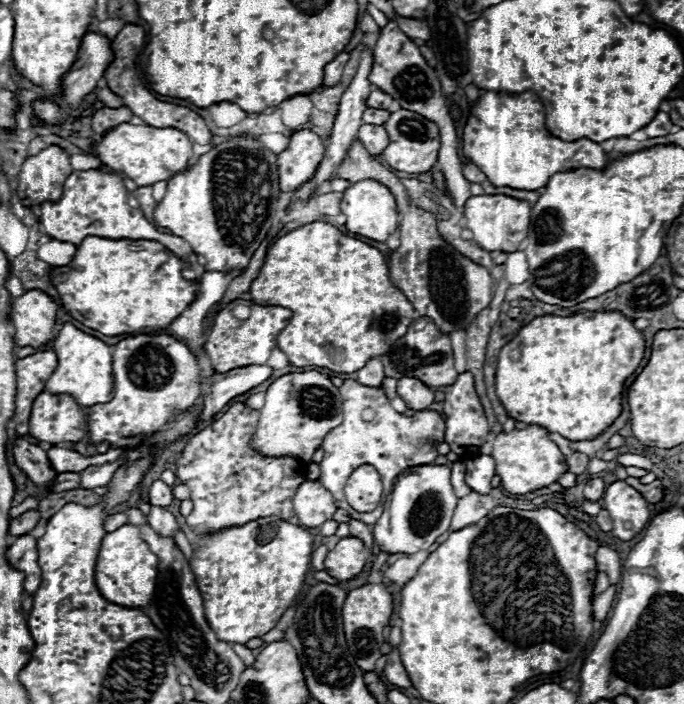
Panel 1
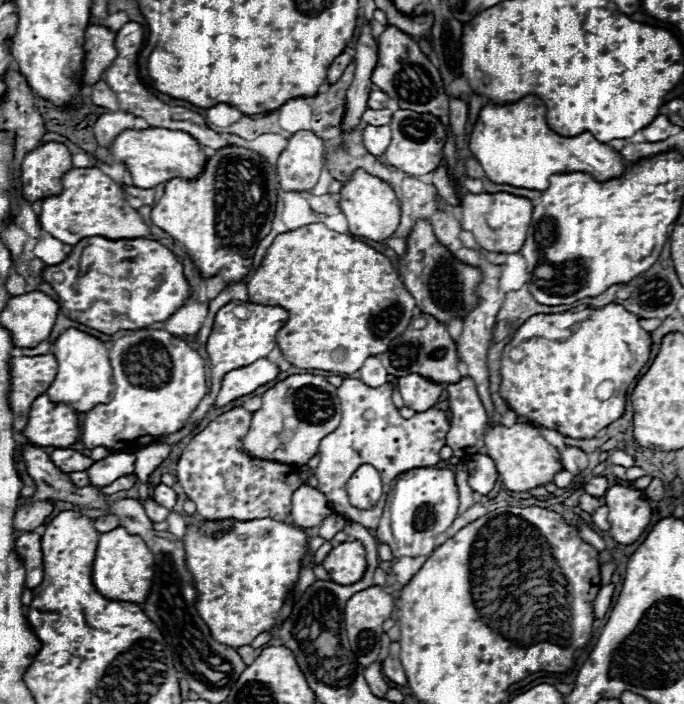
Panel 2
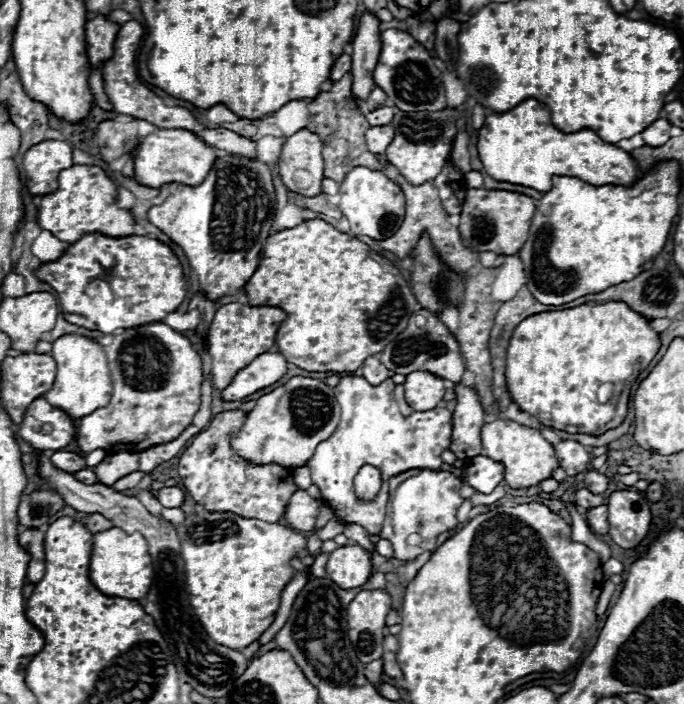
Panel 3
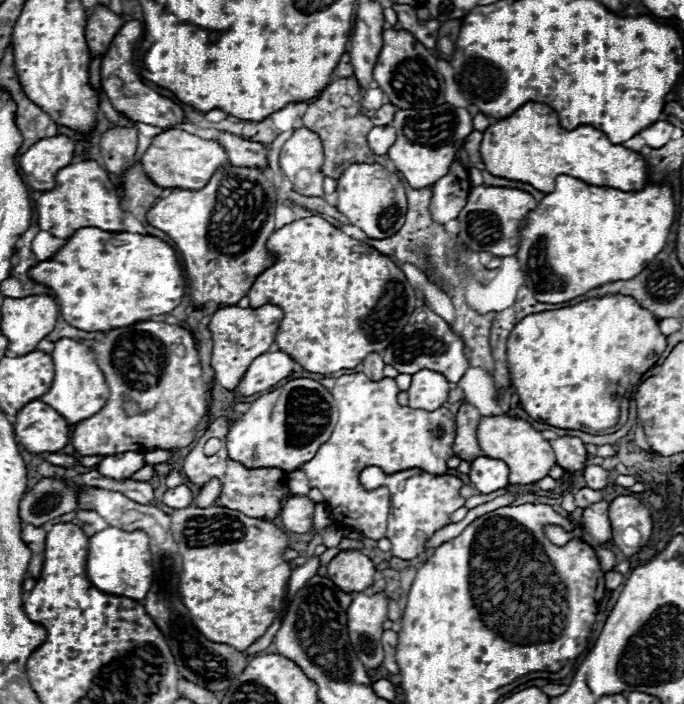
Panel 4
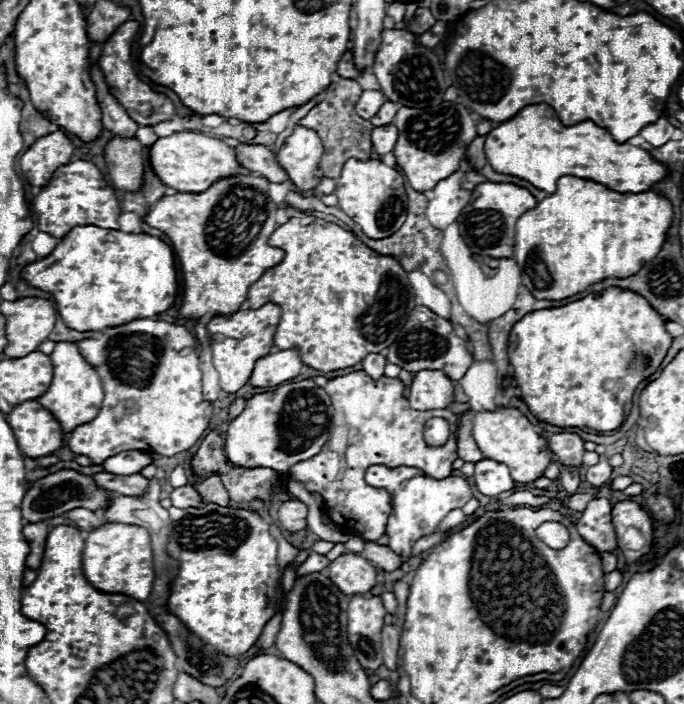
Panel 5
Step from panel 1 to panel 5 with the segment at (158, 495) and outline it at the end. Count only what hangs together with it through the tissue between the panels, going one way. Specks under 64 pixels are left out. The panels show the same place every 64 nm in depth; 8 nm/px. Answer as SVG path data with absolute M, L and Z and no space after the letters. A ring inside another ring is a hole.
M188 484L184 488L176 488L172 494L172 506L176 508L198 508L202 504L202 496Z

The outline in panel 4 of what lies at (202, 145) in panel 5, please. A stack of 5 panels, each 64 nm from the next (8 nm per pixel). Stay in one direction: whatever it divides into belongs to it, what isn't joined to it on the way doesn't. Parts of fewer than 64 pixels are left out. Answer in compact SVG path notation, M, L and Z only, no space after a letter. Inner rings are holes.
M166 130L166 132L158 134L152 140L152 146L144 152L144 156L142 156L140 162L142 162L144 172L154 180L156 186L162 186L162 188L184 188L184 190L200 190L200 188L204 188L208 184L208 180L212 178L212 174L220 166L230 164L226 150L216 140L206 140L206 138L200 138L200 136L188 134L184 130Z

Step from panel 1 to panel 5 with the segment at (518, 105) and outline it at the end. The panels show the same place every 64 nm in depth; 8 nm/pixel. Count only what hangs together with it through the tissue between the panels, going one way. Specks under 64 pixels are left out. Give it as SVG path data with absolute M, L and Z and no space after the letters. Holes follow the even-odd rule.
M532 104L522 108L508 122L498 124L490 134L486 134L484 152L488 164L502 174L512 174L528 180L540 190L554 192L560 176L576 176L584 180L594 180L616 192L648 192L654 184L668 176L662 162L654 162L650 154L628 142L614 142L612 134L586 120L574 126L564 126L556 116L554 108L548 104Z

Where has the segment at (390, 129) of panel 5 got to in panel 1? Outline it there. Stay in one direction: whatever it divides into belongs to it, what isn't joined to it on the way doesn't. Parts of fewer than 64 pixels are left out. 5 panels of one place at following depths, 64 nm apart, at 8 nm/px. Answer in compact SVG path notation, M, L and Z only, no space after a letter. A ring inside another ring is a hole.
M364 124L358 130L358 140L364 144L364 148L376 156L382 154L388 146L388 132L384 126L374 126L374 124Z

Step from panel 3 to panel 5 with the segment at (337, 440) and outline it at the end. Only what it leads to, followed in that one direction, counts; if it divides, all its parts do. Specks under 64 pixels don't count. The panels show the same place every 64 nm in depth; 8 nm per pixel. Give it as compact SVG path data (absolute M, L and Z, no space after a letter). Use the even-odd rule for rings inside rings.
M364 370L350 372L346 376L338 376L326 382L324 386L326 394L330 394L334 402L334 426L332 434L326 442L326 446L316 454L314 458L308 458L306 462L298 462L290 466L288 474L296 482L302 482L308 492L318 492L328 508L330 520L348 530L360 534L364 540L378 540L382 532L386 530L386 520L392 511L391 496L385 489L366 486L364 482L364 472L372 464L384 464L388 468L398 468L398 466L414 466L424 470L430 478L442 480L452 474L452 462L458 458L458 446L456 446L456 430L458 430L458 416L450 408L438 408L438 410L412 410L408 404L408 398L404 398L404 384L400 378L388 378L382 376L378 380L370 378ZM428 418L446 418L450 422L450 438L444 446L434 448L428 446L422 438L422 426Z

